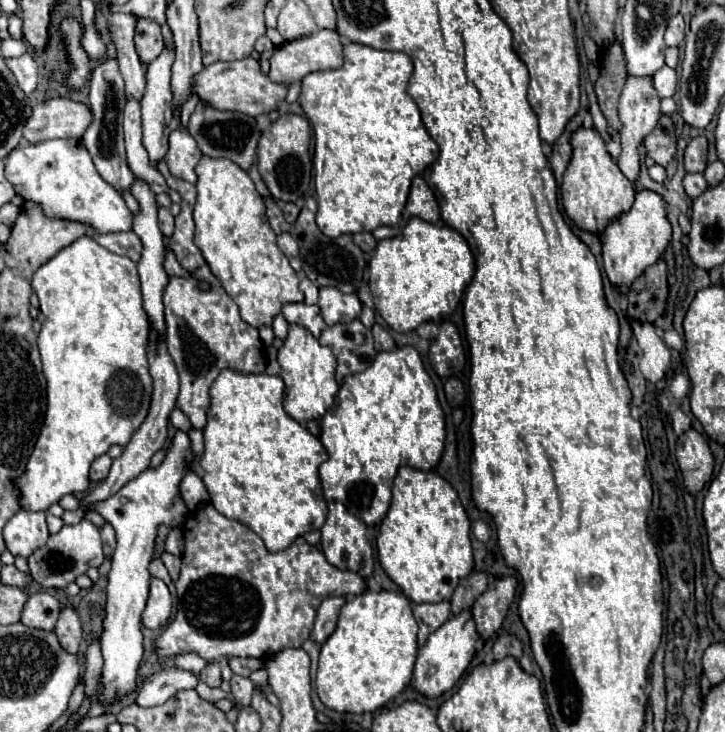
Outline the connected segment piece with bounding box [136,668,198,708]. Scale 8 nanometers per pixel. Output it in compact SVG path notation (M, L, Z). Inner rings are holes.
M164 668L154 676L150 676L146 684L142 684L136 696L136 704L142 708L160 706L168 698L172 698L178 690L196 688L196 684L198 684L198 678L194 674L180 668Z

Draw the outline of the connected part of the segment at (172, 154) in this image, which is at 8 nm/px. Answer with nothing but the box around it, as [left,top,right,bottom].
[166,130,202,182]

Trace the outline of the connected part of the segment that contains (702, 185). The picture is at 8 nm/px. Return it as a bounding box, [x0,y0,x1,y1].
[684,174,706,198]

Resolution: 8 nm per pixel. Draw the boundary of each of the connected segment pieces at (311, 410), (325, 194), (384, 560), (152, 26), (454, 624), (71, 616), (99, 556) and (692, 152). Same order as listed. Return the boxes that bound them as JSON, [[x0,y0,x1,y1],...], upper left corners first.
[[278,324,338,422],[300,42,438,238],[376,468,474,604],[134,18,162,64],[414,610,478,698],[54,606,82,652],[28,520,104,590],[684,136,708,172]]

